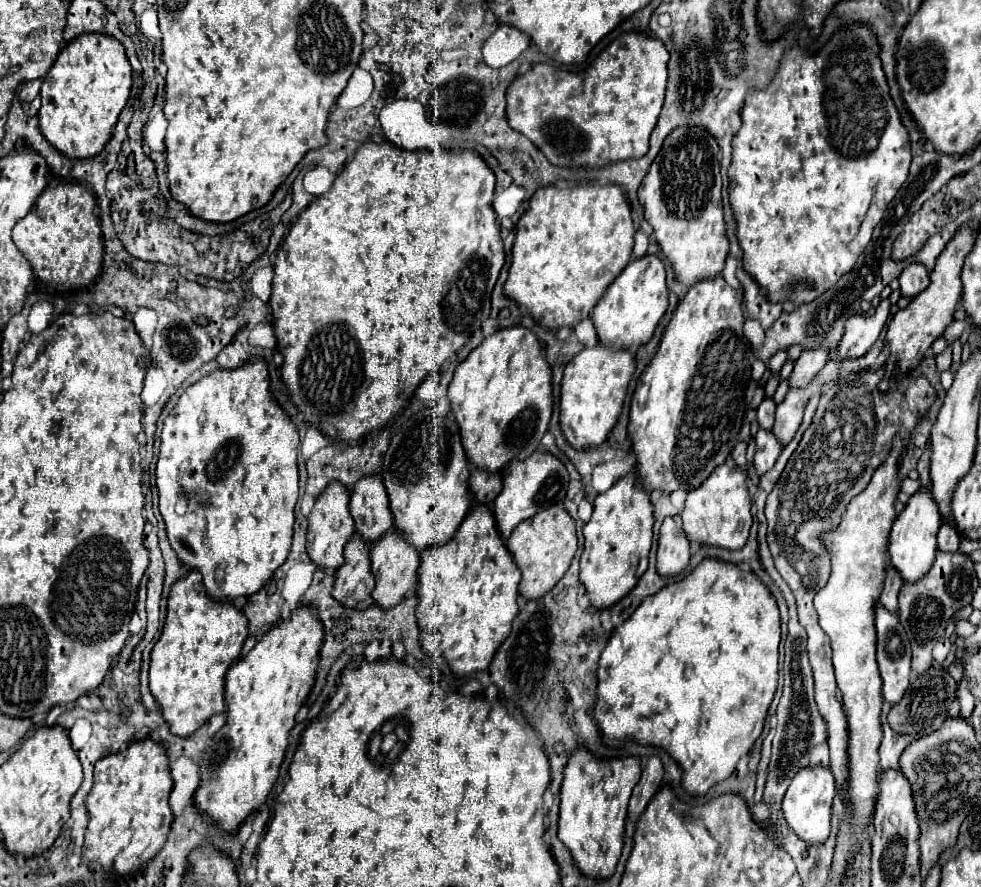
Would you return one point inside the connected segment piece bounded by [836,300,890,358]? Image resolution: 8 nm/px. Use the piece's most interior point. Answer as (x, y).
(860, 332)

